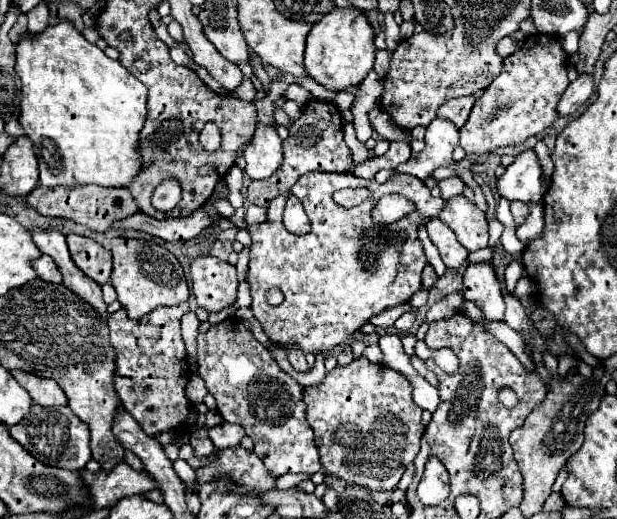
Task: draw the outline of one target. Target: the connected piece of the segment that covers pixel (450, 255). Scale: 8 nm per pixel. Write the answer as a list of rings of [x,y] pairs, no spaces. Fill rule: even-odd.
[[[429,219],[427,233],[429,233],[429,239],[435,243],[435,247],[439,249],[439,255],[447,267],[459,269],[461,265],[465,265],[469,251],[463,249],[455,233],[449,227],[445,227],[445,223],[441,223],[439,219]]]

